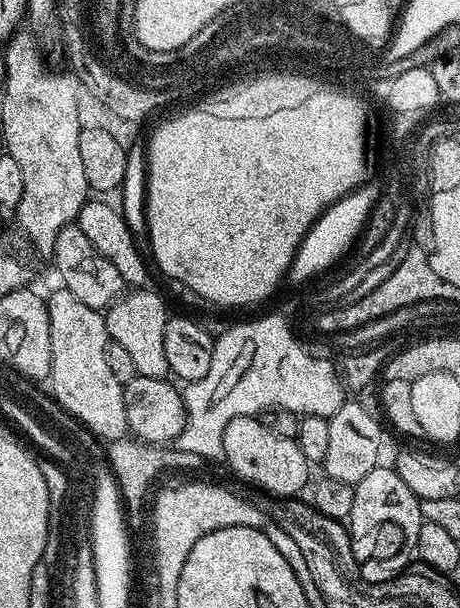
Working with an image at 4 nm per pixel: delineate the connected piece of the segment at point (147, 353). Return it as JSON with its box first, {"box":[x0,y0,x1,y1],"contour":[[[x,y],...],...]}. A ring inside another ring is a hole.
{"box":[105,287,171,378],"contour":[[[151,287],[124,292],[118,301],[107,306],[105,316],[108,338],[125,347],[125,352],[133,359],[133,367],[138,376],[166,378],[170,374],[171,368],[165,359],[165,323],[169,310]]]}

